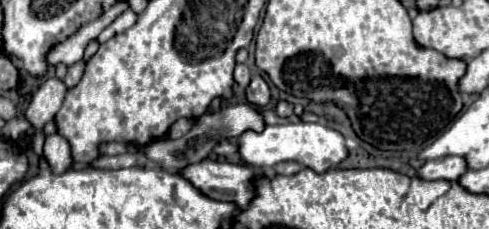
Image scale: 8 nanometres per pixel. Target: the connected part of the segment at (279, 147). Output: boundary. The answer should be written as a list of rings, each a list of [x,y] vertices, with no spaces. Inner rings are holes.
[[[284,123],[284,125],[266,125],[262,133],[246,131],[240,137],[238,153],[244,163],[256,169],[274,167],[280,161],[296,161],[316,173],[334,169],[338,163],[342,163],[348,157],[348,149],[346,149],[342,133],[338,133],[336,129],[324,127],[320,123]]]

